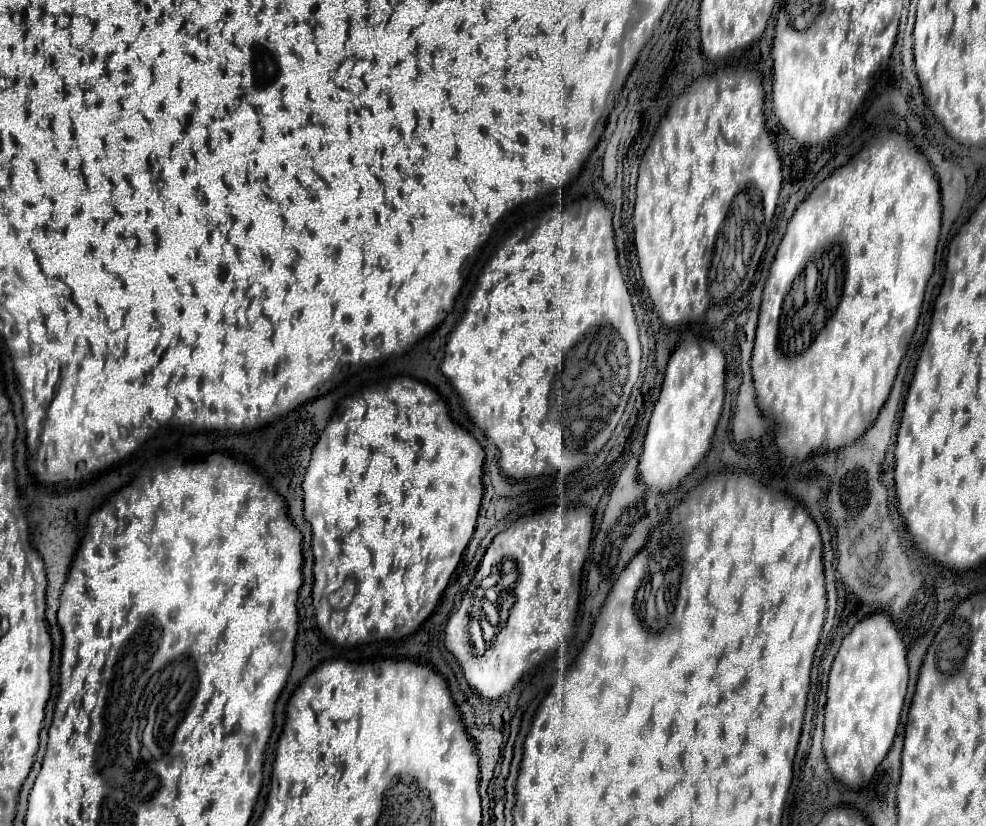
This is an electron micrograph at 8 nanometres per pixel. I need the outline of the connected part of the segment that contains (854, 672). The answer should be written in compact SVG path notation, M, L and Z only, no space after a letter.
M874 613L862 619L852 629L852 633L844 637L842 647L832 663L832 671L828 677L828 701L826 701L826 721L824 721L826 763L832 775L848 789L858 791L866 787L872 781L876 767L882 763L882 759L890 751L898 731L906 689L908 689L906 645L902 643L894 623L884 613Z

